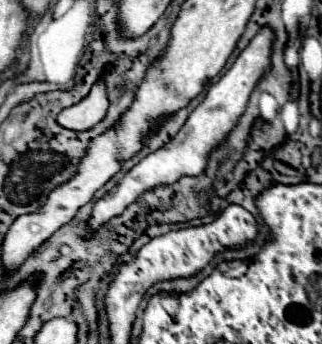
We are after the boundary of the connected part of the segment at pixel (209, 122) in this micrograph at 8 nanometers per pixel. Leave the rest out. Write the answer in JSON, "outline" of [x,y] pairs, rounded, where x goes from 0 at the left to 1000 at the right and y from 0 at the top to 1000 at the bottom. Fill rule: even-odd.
{"outline":[[[817,78],[786,119],[773,125],[767,142],[748,148],[748,160],[730,172],[724,195],[674,235],[649,253],[643,282],[606,311],[606,323],[587,334],[587,346],[575,352],[575,363],[562,369],[562,381],[519,416],[506,422],[494,439],[463,445],[438,474],[425,474],[376,526],[363,544],[351,544],[326,573],[314,573],[295,602],[289,602],[289,625],[276,637],[276,666],[295,672],[307,666],[320,648],[332,648],[345,631],[363,631],[388,613],[394,596],[419,590],[432,567],[444,567],[450,555],[494,544],[494,538],[519,538],[519,532],[543,532],[556,526],[568,509],[624,509],[643,485],[643,456],[649,439],[680,422],[711,381],[730,369],[736,346],[755,334],[773,276],[786,265],[786,253],[798,247],[798,235],[811,230],[811,218],[829,212],[835,201],[835,166],[842,166],[842,125],[848,125],[848,84],[842,78]]]}

